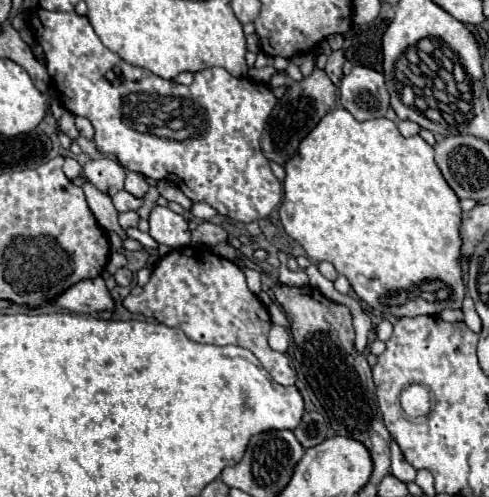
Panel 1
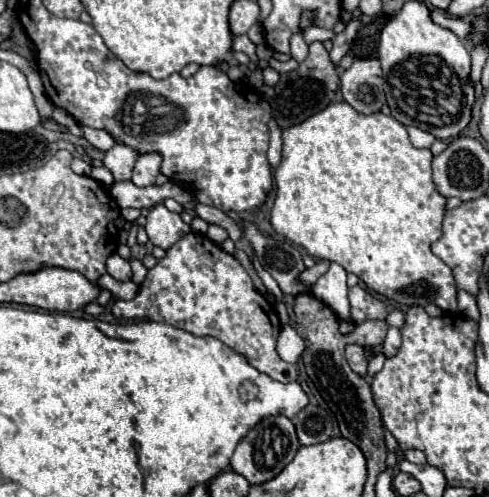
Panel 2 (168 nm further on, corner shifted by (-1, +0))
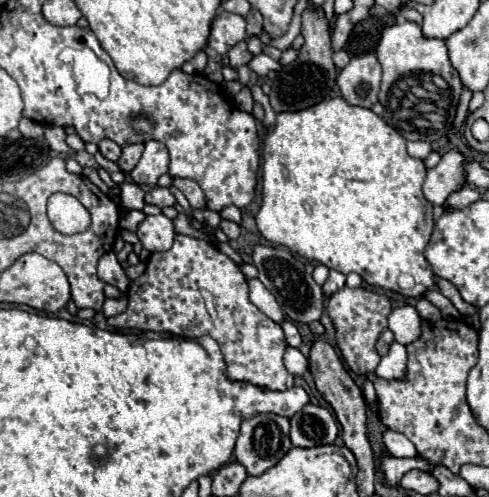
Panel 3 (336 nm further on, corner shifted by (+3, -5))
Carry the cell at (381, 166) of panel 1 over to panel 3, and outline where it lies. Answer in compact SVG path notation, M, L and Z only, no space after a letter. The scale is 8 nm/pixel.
M344 98L322 100L320 104L314 104L312 108L304 108L300 112L278 112L274 128L264 132L264 136L262 136L262 154L264 154L262 156L264 158L264 164L262 164L262 206L256 214L256 226L258 226L258 232L268 242L276 242L280 246L286 246L292 252L296 252L296 254L300 254L308 260L316 260L316 262L320 262L328 268L334 268L342 274L356 272L370 286L392 290L392 292L404 294L408 298L420 298L420 296L424 296L424 292L428 288L436 286L434 284L436 276L434 276L430 264L424 258L424 248L426 248L426 244L432 236L432 230L434 230L432 204L428 204L428 200L424 200L424 194L422 194L422 182L426 178L426 168L424 168L422 160L416 160L412 156L408 156L406 140L394 128L390 128L380 116L376 116L368 108L352 106Z

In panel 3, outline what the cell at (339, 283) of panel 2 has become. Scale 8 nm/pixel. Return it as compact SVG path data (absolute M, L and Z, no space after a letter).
M330 270L330 276L328 276L326 284L322 286L322 290L324 290L326 296L330 296L330 294L334 294L336 290L340 290L340 288L344 286L344 282L346 282L346 276L344 276L342 272L338 272L338 270Z

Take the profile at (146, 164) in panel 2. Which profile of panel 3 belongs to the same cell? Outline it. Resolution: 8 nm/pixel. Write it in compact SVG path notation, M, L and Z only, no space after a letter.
M148 140L140 162L130 172L130 178L140 186L154 186L158 178L168 172L168 162L168 148L158 140Z

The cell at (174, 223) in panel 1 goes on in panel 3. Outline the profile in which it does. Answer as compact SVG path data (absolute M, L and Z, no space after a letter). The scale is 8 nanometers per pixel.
M164 214L158 216L146 216L144 222L136 230L142 246L148 252L164 252L174 242L174 224Z

